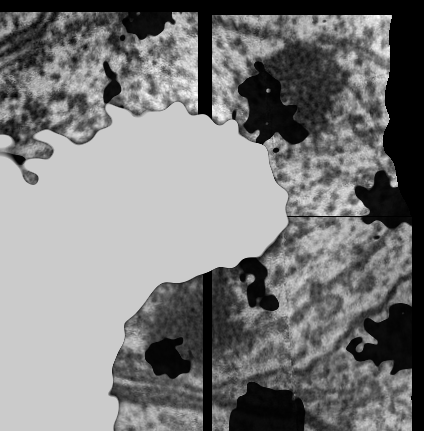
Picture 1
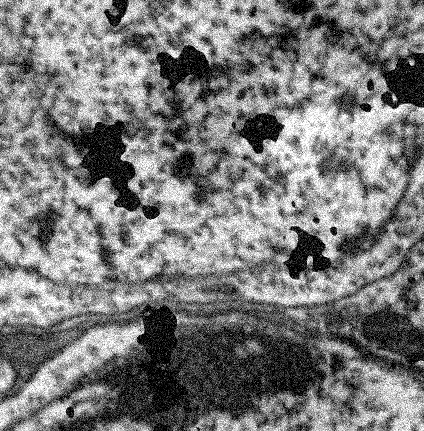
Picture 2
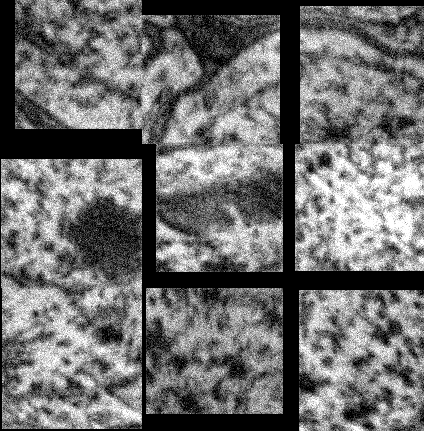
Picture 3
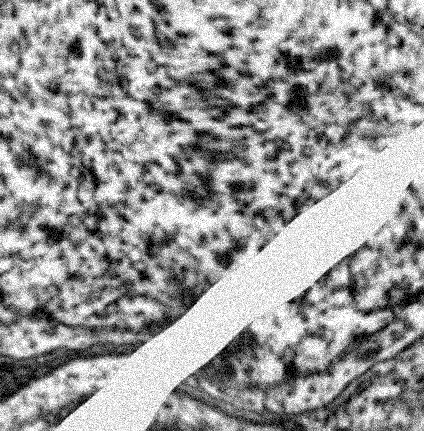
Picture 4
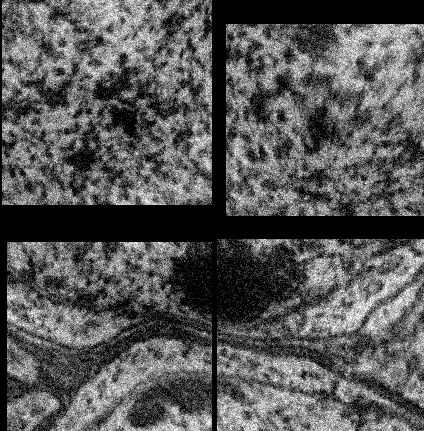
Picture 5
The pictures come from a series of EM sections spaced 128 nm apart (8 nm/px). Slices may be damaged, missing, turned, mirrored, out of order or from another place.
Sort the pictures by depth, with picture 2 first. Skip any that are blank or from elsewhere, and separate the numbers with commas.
2, 4, 3, 5, 1

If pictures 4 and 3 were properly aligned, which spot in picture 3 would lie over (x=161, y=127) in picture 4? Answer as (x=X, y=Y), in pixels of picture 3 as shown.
(x=418, y=365)

